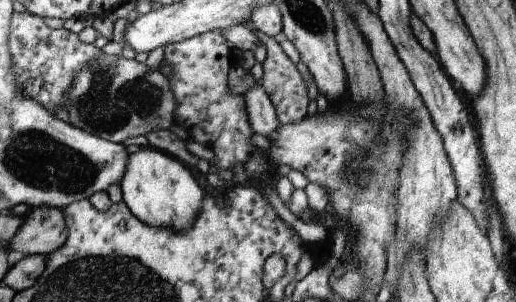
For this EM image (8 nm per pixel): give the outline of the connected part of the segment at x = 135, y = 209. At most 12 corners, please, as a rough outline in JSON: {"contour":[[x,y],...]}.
{"contour":[[149,145],[120,185],[151,227],[192,227],[204,191],[188,165]]}

